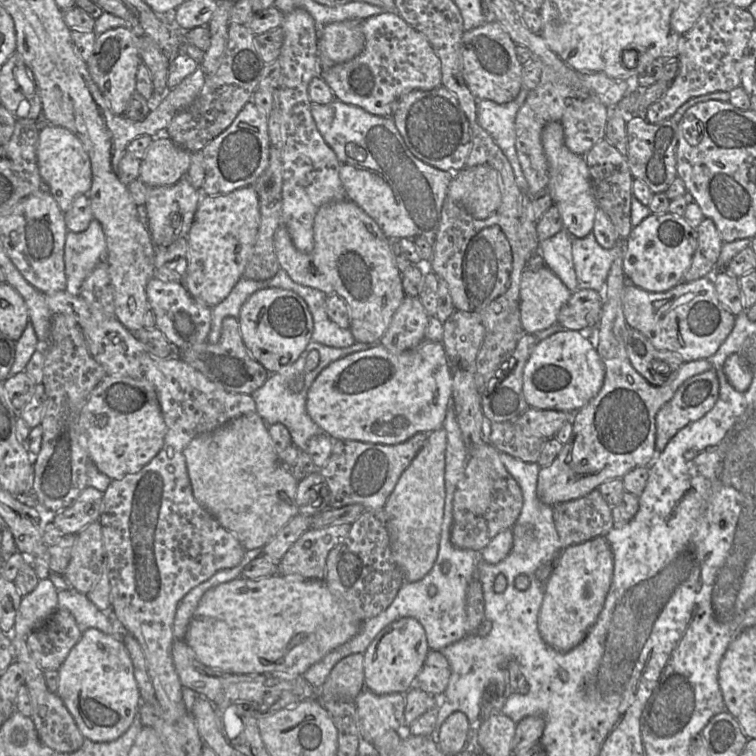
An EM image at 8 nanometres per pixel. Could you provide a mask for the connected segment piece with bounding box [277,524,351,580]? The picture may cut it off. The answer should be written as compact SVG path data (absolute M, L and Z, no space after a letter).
M350 524L310 528L282 557L277 574L324 580L327 556L348 535L350 528Z

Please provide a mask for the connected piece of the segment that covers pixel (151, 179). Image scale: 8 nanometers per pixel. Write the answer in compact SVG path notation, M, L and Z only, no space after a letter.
M159 135L141 160L138 179L147 187L173 185L186 176L191 154L166 135Z

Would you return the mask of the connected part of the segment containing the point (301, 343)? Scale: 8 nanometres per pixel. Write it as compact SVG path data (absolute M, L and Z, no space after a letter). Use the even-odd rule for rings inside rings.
M265 288L256 291L242 305L237 319L245 347L269 374L293 364L311 341L311 313L305 301L289 290Z

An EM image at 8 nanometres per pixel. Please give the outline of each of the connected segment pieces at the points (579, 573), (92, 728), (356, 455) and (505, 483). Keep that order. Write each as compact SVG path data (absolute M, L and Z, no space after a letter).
M598 536L562 550L544 585L538 614L538 630L547 645L565 653L586 637L604 606L612 581L613 567L613 553L605 536Z
M96 628L86 629L58 669L58 674L56 693L84 738L109 742L129 728L140 705L140 694L132 661L121 640Z
M417 433L394 445L351 440L333 440L332 453L326 465L317 469L328 486L328 507L341 508L361 504L366 510L383 510L403 471L425 444L429 433Z
M485 441L470 450L453 498L450 540L457 548L480 552L498 533L512 528L520 515L524 504L521 488L502 463L499 453Z

